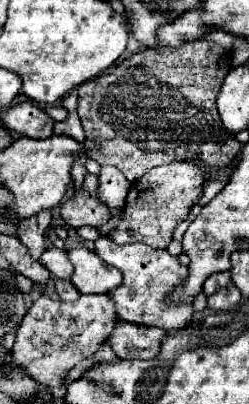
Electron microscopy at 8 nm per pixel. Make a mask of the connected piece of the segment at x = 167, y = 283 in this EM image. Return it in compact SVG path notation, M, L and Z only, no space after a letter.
M145 246L145 254L129 254L129 260L105 260L107 264L113 264L123 272L123 284L115 288L109 296L117 304L117 314L121 320L135 322L135 324L147 324L147 326L157 326L163 328L167 334L179 332L187 328L193 316L191 304L187 308L167 308L163 304L163 296L187 276L187 268L181 266L167 250L153 250L151 246Z

